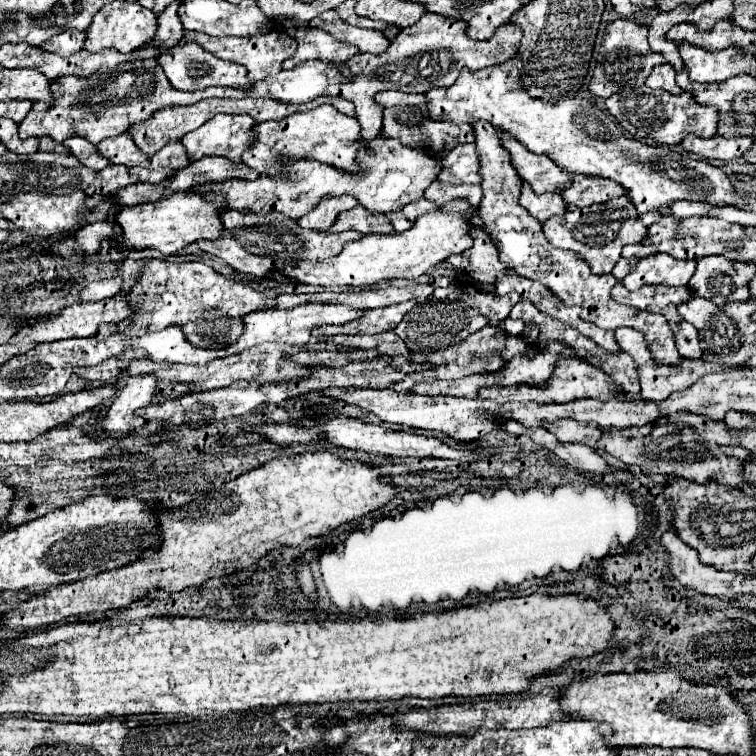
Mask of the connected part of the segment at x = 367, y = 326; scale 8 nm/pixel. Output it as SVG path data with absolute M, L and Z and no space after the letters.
M417 298L387 306L387 308L375 308L365 310L361 318L345 322L341 326L317 326L313 328L313 336L329 336L329 334L379 334L383 330L393 330L403 316L417 304Z

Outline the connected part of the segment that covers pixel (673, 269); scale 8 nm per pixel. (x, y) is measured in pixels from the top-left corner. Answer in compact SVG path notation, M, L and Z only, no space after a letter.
M653 254L637 262L635 270L623 278L623 286L627 290L639 290L643 284L685 286L693 272L693 260L677 260L667 254Z

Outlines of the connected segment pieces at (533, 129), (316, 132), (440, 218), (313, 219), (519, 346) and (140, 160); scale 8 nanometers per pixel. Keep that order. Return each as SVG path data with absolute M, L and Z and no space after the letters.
M513 56L499 66L487 66L475 72L461 70L455 86L431 88L423 94L429 116L453 124L483 118L499 132L509 132L527 150L549 154L569 174L601 176L619 182L631 192L631 200L639 214L667 206L673 200L703 200L717 206L745 206L745 200L735 194L723 170L703 160L683 156L669 146L647 146L635 138L623 136L621 128L615 124L615 118L599 110L589 100L567 94L559 96L557 102L529 96L521 80L521 66L521 58Z
M321 104L307 112L295 112L279 122L255 124L253 134L257 138L255 146L251 146L251 150L247 150L247 154L243 154L243 162L247 162L247 166L255 168L259 174L267 174L267 176L275 176L277 168L281 168L281 164L277 162L277 156L287 156L293 160L311 158L311 160L319 160L319 162L331 164L335 168L353 172L355 170L355 152L361 144L359 122L355 118L349 118L349 116L337 112L329 104Z
M451 200L449 204L439 206L433 212L421 214L415 224L405 232L391 234L367 234L357 242L347 242L343 252L331 260L323 262L301 262L299 266L289 266L281 274L303 282L303 284L321 284L321 286L371 286L391 278L415 280L417 276L429 272L433 266L443 262L451 254L461 254L473 246L469 236L471 218L477 214L477 208L471 210L467 200Z
M335 196L335 198L325 198L321 200L321 204L317 208L313 208L309 214L305 214L303 218L297 220L299 226L303 228L315 228L315 230L327 230L339 212L343 210L351 210L353 206L357 206L357 198L351 196Z
M517 336L517 338L507 338L507 346L505 346L505 350L503 350L503 366L507 366L507 362L509 362L515 354L527 354L527 350L531 350L529 344L525 344L519 336Z
M127 132L99 142L97 148L99 148L99 152L101 152L103 156L107 156L113 164L143 166L143 168L149 166L149 156L143 154L143 152L135 146L133 138L131 138Z

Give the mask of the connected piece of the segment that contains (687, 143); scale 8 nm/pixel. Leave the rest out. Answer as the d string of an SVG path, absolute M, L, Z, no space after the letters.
M689 134L681 144L687 152L693 152L701 158L719 158L719 160L729 162L729 160L741 158L743 152L753 146L753 138L749 138L749 136L723 138L719 134L715 134L711 138L699 138L695 134Z

